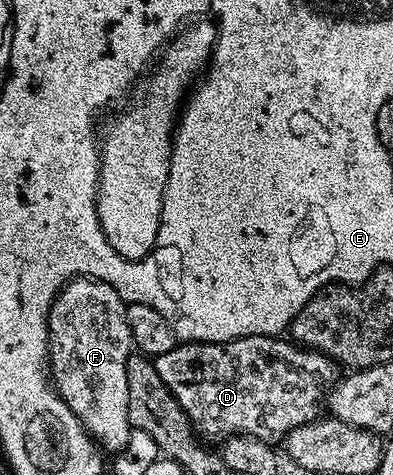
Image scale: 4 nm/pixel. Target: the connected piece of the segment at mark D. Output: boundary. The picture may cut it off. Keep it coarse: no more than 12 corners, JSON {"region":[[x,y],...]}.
{"region":[[280,336],[155,357],[208,442],[283,441],[335,360]]}

